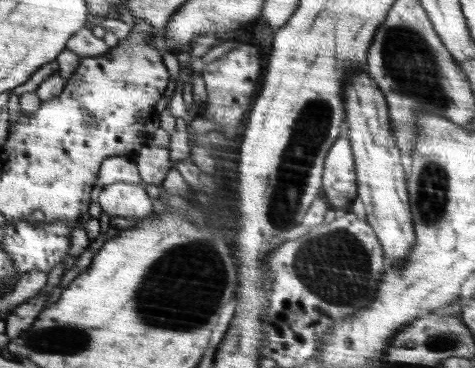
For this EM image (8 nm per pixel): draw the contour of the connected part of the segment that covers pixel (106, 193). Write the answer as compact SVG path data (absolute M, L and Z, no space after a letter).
M117 182L105 186L98 198L98 204L109 218L148 217L151 216L152 201L146 193L145 184Z

